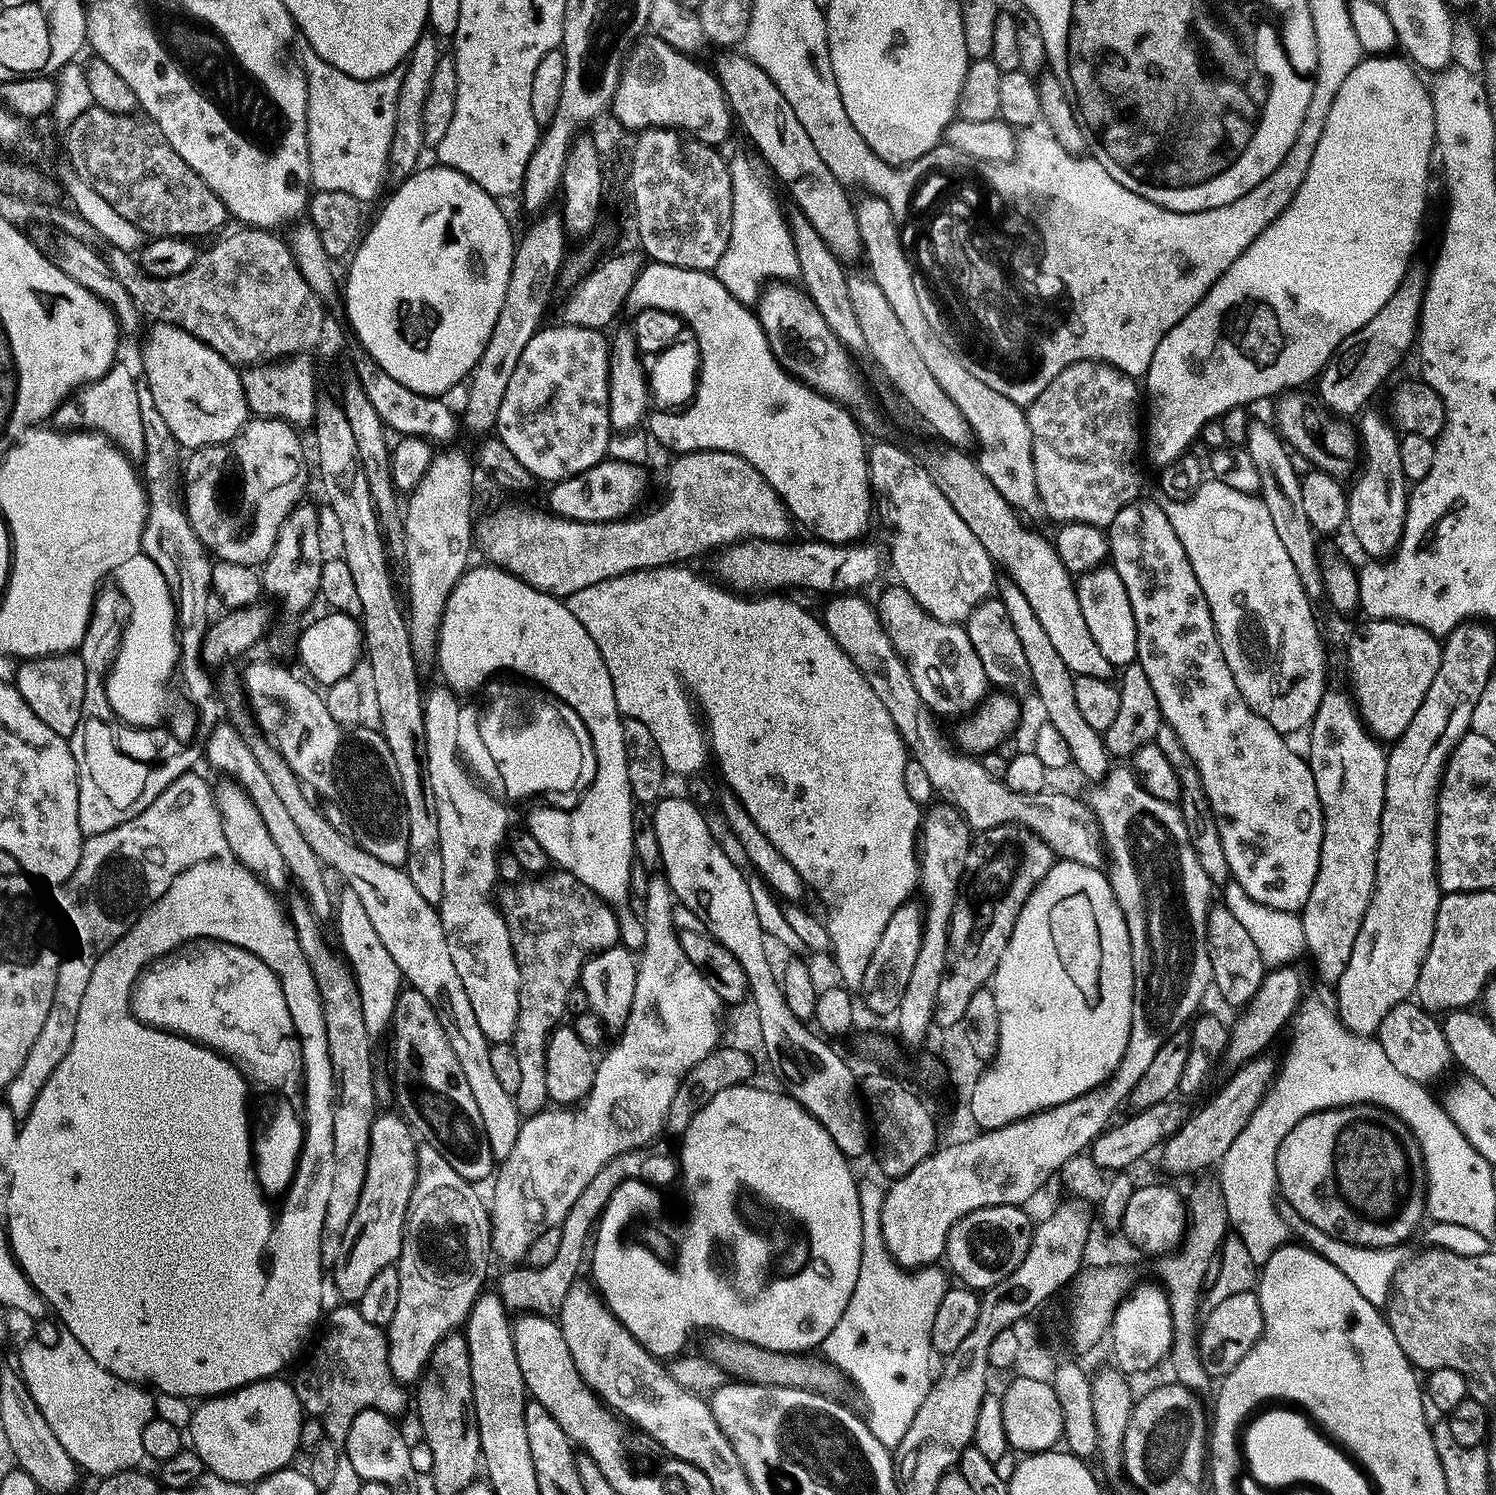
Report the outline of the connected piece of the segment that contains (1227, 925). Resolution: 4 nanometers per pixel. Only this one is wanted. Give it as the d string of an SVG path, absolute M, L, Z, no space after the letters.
M1223 906L1213 907L1212 913L1208 916L1206 935L1208 935L1206 949L1210 962L1213 963L1215 991L1220 991L1225 1002L1233 1004L1236 1010L1243 1009L1255 1001L1260 987L1264 984L1266 965L1262 954L1258 946L1254 946L1254 938L1246 934L1246 930L1236 921L1234 914L1230 914L1230 910Z

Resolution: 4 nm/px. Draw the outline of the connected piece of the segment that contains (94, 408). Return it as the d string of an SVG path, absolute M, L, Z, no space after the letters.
M123 364L111 368L96 383L88 384L72 399L69 399L53 416L57 431L92 431L106 436L134 462L145 458L144 425L138 395L138 378Z

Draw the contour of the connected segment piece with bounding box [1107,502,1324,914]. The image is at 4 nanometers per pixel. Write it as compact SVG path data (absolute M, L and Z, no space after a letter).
M1144 503L1126 506L1107 529L1110 560L1122 582L1126 582L1126 594L1130 594L1138 626L1138 662L1150 677L1154 694L1158 694L1165 725L1182 738L1186 754L1196 763L1200 788L1212 807L1211 815L1224 847L1224 860L1232 871L1231 879L1262 906L1279 912L1303 913L1318 878L1324 841L1324 811L1312 768L1301 753L1299 756L1288 745L1284 735L1274 730L1266 718L1254 714L1242 698L1238 682L1222 654L1210 602L1206 602L1206 594L1198 586L1198 574L1194 574L1190 558L1186 558L1186 546L1178 542L1178 534L1174 534L1174 526L1170 526L1163 507L1159 503Z

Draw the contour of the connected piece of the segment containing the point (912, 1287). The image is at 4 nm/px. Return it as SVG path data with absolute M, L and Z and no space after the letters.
M872 1180L860 1184L862 1270L842 1322L823 1342L822 1356L856 1383L868 1403L866 1422L871 1432L889 1450L896 1450L914 1424L918 1410L922 1410L922 1402L928 1400L934 1383L930 1372L934 1361L932 1331L938 1306L948 1294L950 1276L940 1266L905 1270L892 1259L880 1221L885 1195L885 1189Z

